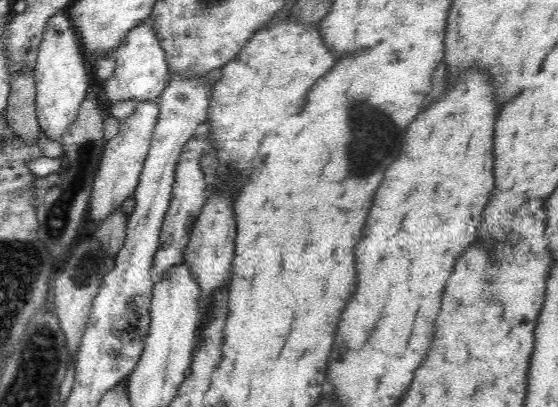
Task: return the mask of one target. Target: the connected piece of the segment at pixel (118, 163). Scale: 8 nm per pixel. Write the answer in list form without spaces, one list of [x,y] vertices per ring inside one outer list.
[[[154,100],[138,104],[132,114],[119,121],[119,132],[105,143],[89,199],[89,217],[98,226],[102,225],[109,213],[113,214],[125,199],[132,197],[148,155],[158,116],[159,107]]]

